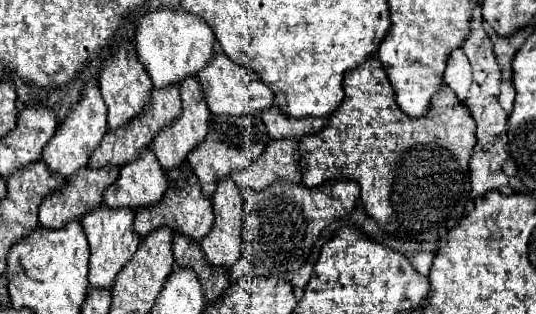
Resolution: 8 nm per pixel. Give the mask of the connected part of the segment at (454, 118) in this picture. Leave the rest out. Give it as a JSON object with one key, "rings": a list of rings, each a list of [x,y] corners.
{"rings":[[[371,57],[367,59],[363,65],[351,69],[345,73],[345,79],[343,79],[343,91],[345,91],[345,97],[341,101],[341,105],[335,109],[335,113],[329,117],[325,129],[321,129],[321,133],[317,135],[309,135],[309,137],[303,137],[299,141],[299,151],[301,151],[301,173],[303,173],[303,183],[307,187],[317,187],[329,179],[353,179],[357,181],[357,185],[361,187],[361,199],[363,199],[363,207],[365,211],[389,233],[393,235],[395,239],[399,241],[411,241],[411,243],[419,243],[423,249],[429,249],[429,251],[437,251],[441,245],[447,243],[447,235],[451,229],[457,227],[457,221],[463,217],[463,213],[467,211],[465,203],[469,201],[469,193],[471,193],[471,181],[469,181],[469,157],[473,153],[473,145],[475,145],[475,121],[469,113],[469,109],[465,107],[463,101],[457,99],[457,95],[443,83],[439,93],[431,99],[429,103],[429,111],[427,115],[423,117],[409,117],[405,115],[399,105],[395,103],[395,93],[391,89],[391,83],[387,81],[387,75],[379,63],[377,57]]]}

